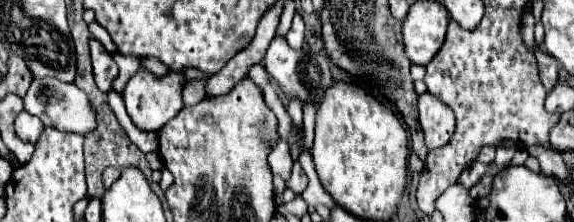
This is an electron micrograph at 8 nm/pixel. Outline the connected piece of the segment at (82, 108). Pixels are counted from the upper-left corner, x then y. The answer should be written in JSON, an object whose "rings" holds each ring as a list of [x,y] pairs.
{"rings":[[[34,79],[30,89],[24,95],[24,109],[30,115],[36,115],[46,127],[54,127],[60,131],[74,131],[86,135],[96,127],[94,109],[82,89],[72,83],[62,83],[58,79]]]}

